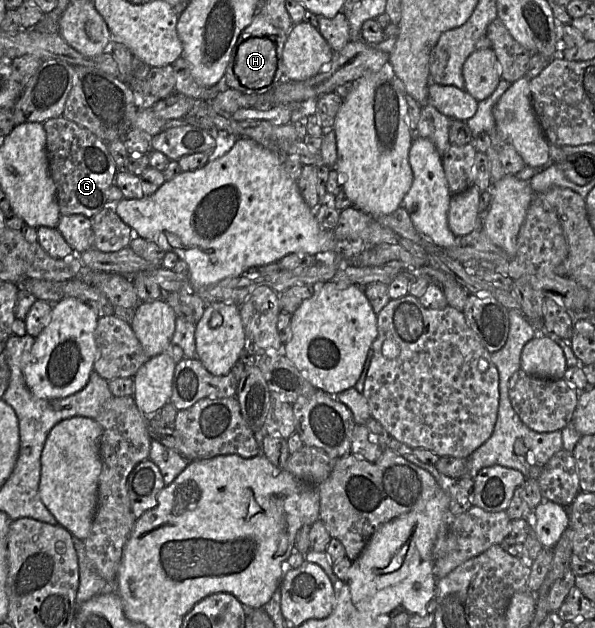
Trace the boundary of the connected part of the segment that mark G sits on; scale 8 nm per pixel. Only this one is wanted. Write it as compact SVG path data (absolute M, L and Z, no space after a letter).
M63 116L46 120L43 127L49 172L56 186L61 215L82 214L91 218L109 207L110 188L119 169L109 152L108 142Z

